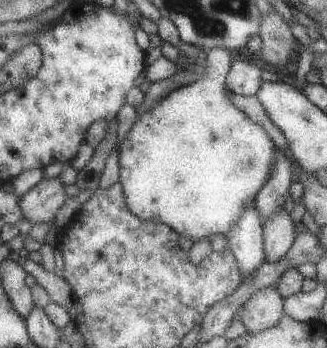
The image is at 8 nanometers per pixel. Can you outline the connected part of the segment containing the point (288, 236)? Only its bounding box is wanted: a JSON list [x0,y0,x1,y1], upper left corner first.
[261,208,298,263]

